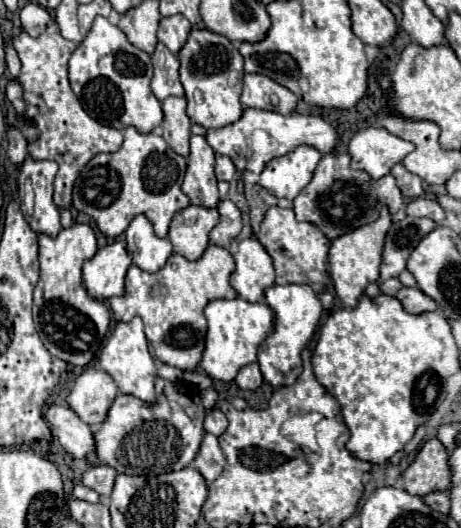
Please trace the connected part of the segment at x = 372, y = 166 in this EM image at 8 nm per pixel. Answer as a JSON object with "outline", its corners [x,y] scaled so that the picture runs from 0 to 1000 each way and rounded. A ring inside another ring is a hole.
{"outline":[[[798,241],[759,263],[755,290],[764,297],[764,320],[785,320],[807,339],[824,339],[894,282],[898,275],[889,267],[876,267],[829,241]]]}

